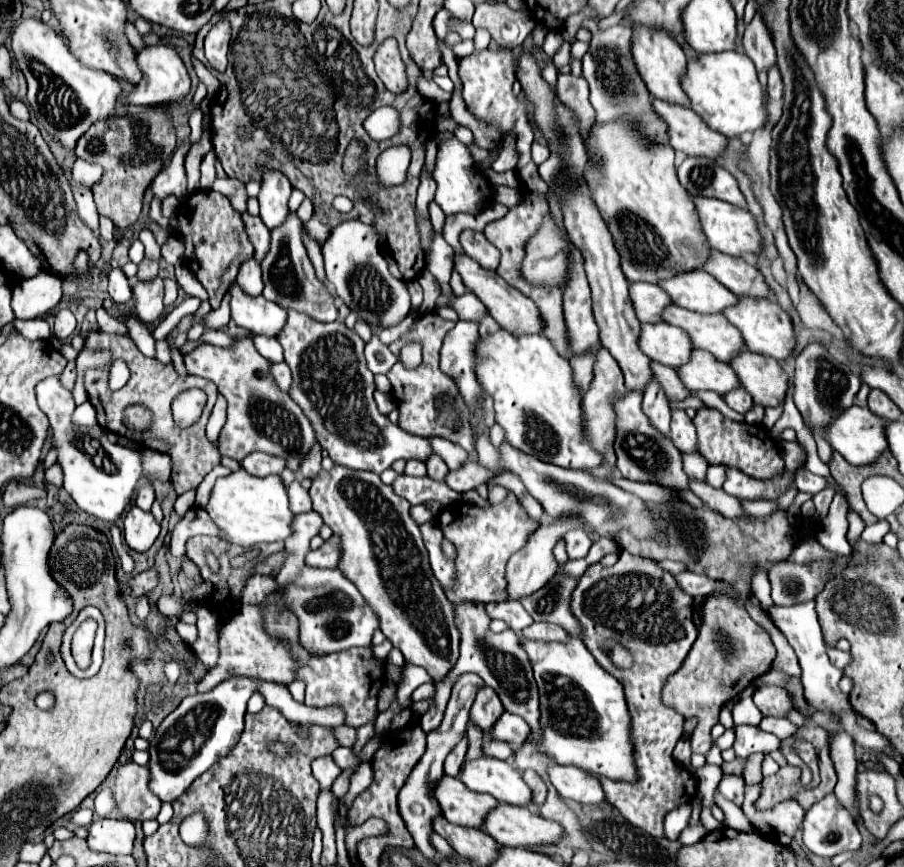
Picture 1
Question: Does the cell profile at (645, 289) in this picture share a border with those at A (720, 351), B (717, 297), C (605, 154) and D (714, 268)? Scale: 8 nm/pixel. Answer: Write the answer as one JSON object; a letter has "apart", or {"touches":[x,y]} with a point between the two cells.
{"A":{"touches":[661,312]},"B":{"touches":[665,292]},"C":{"touches":[644,281]},"D":"apart"}

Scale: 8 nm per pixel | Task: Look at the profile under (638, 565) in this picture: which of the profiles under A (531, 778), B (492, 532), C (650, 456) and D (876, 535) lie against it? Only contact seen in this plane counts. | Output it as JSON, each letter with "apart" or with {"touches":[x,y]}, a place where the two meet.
{"A":"apart","B":"apart","C":"apart","D":"apart"}

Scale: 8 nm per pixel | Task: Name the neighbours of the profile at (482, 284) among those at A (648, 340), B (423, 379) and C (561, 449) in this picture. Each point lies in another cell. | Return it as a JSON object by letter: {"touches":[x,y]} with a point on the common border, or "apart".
{"A":"apart","B":"apart","C":{"touches":[519,332]}}

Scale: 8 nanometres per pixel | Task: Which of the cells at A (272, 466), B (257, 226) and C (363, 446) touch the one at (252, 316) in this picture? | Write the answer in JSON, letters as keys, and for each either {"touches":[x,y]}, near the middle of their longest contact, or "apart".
{"A":"apart","B":"apart","C":{"touches":[283,325]}}

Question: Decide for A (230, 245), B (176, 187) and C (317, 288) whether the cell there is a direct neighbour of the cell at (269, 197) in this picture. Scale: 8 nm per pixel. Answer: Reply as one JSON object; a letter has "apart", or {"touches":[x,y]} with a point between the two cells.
{"A":"apart","B":"apart","C":{"touches":[281,223]}}

